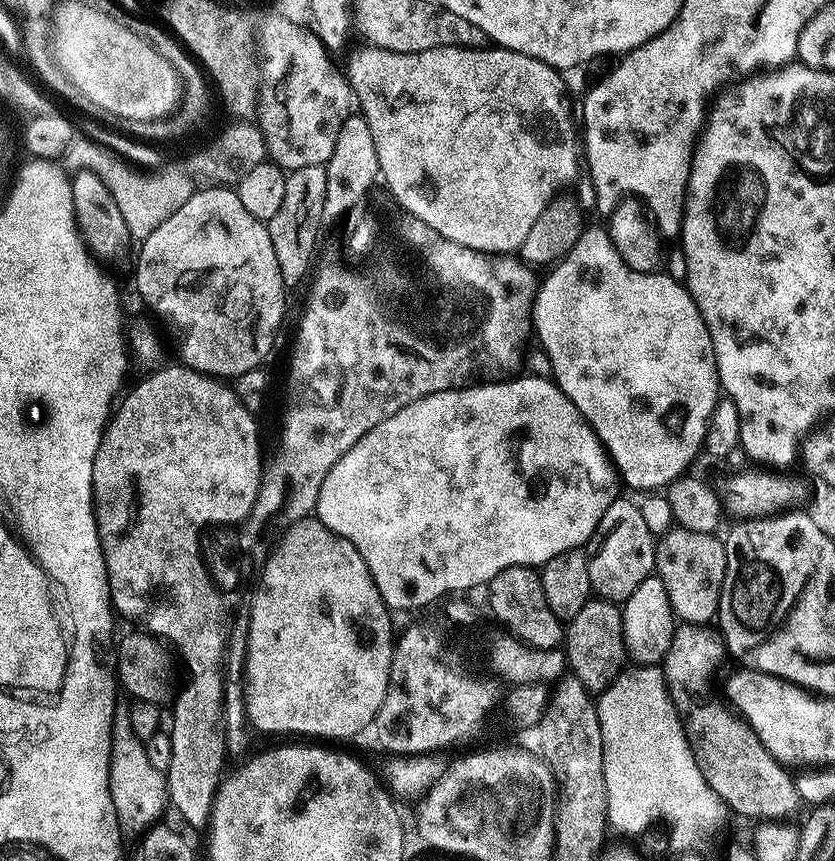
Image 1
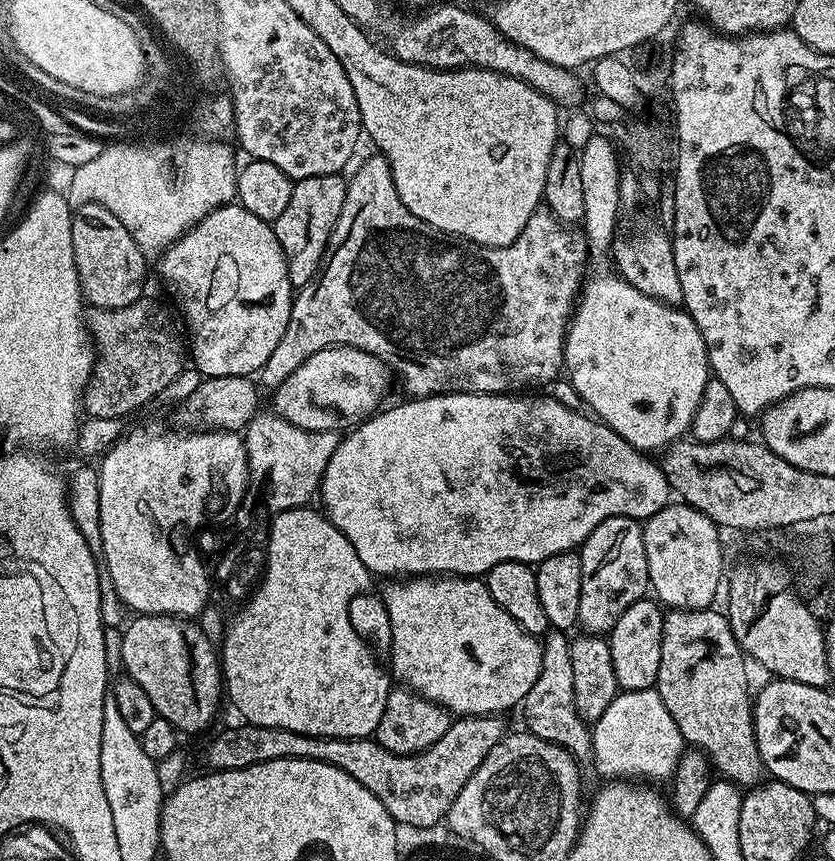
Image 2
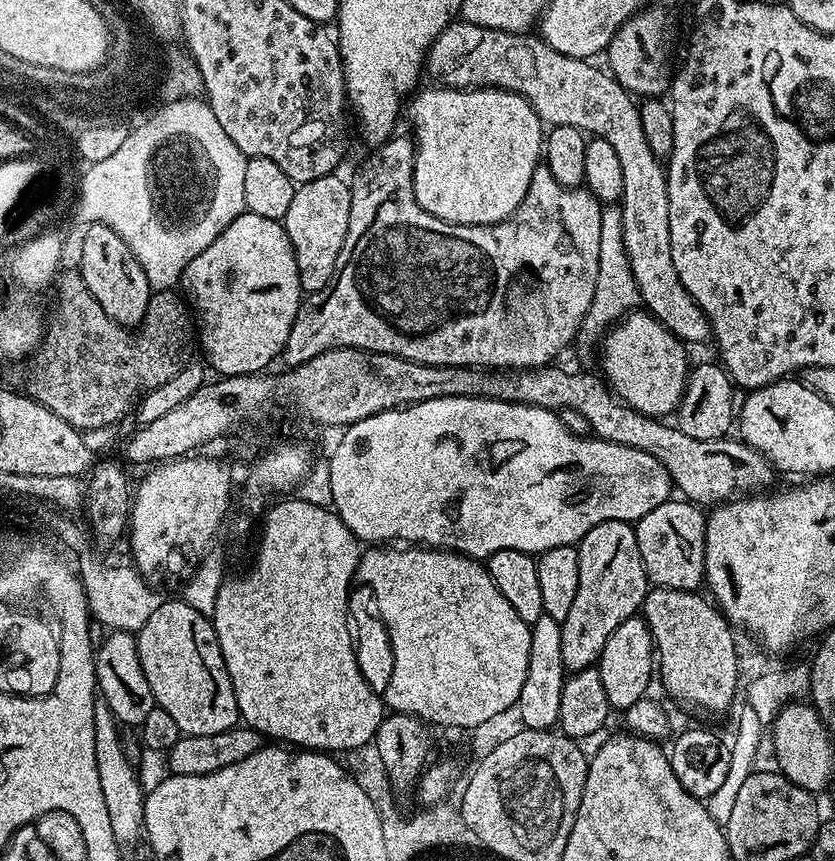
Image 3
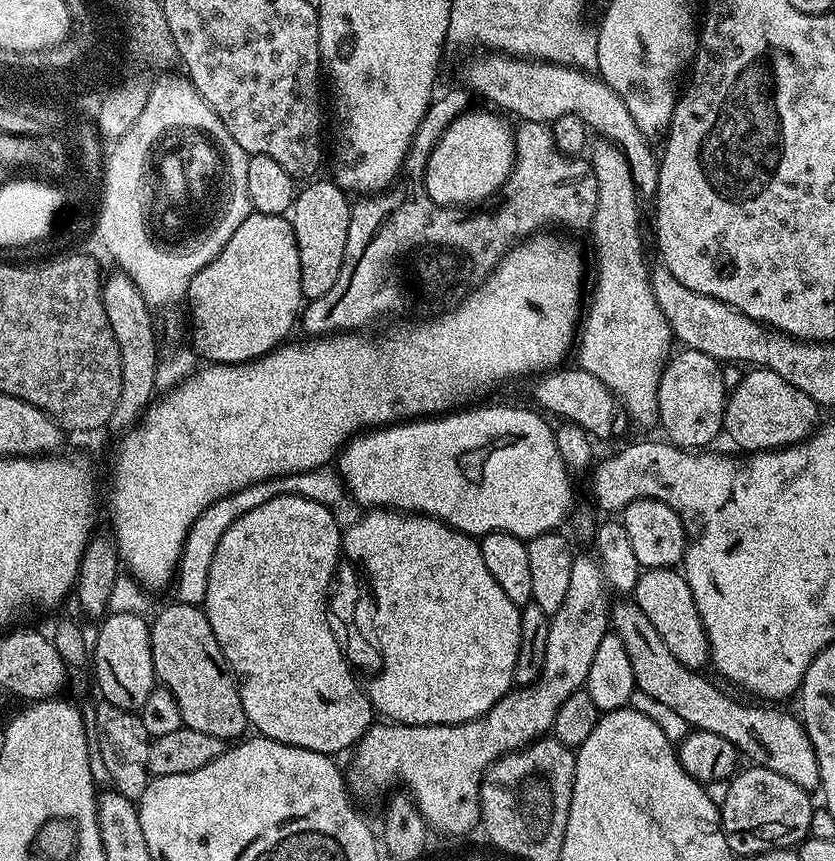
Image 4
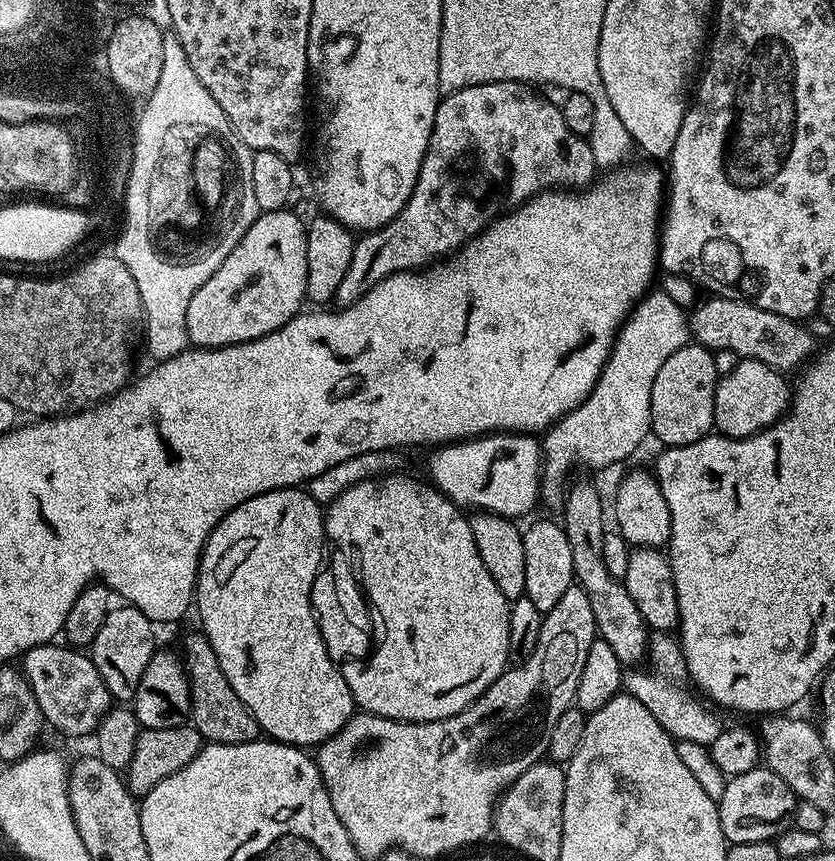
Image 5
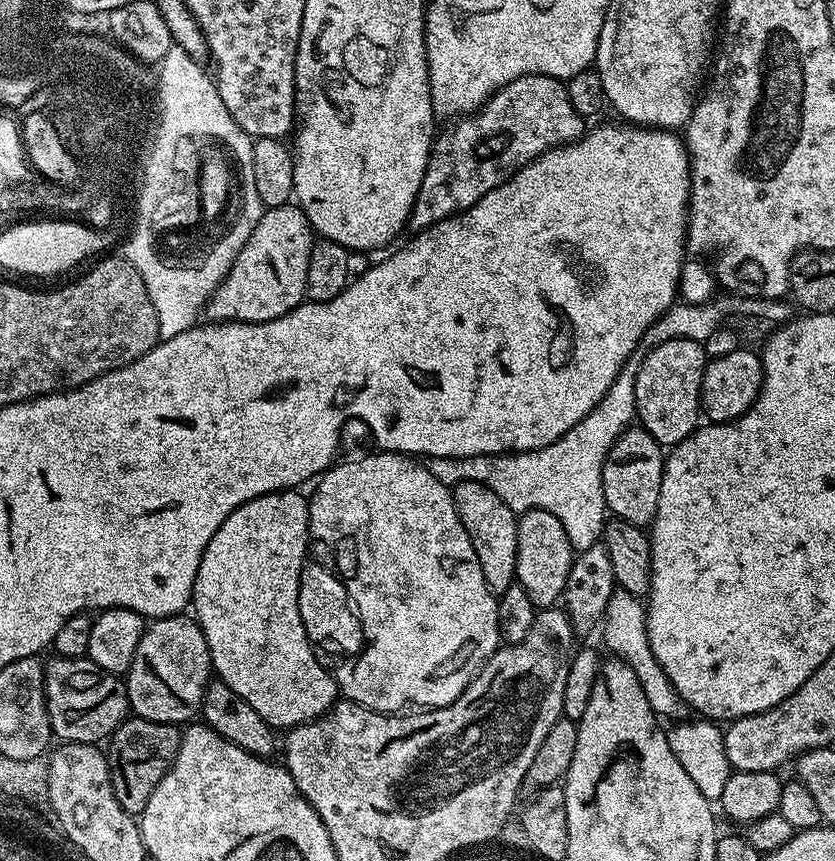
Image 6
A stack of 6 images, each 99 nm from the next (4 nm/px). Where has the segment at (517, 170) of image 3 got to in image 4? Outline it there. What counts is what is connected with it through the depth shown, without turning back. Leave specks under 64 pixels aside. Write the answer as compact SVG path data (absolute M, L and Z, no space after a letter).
M463 112L434 146L424 168L424 188L434 203L441 206L476 206L487 196L495 197L508 181L508 175L516 165L514 128L503 120L503 115L492 112Z

